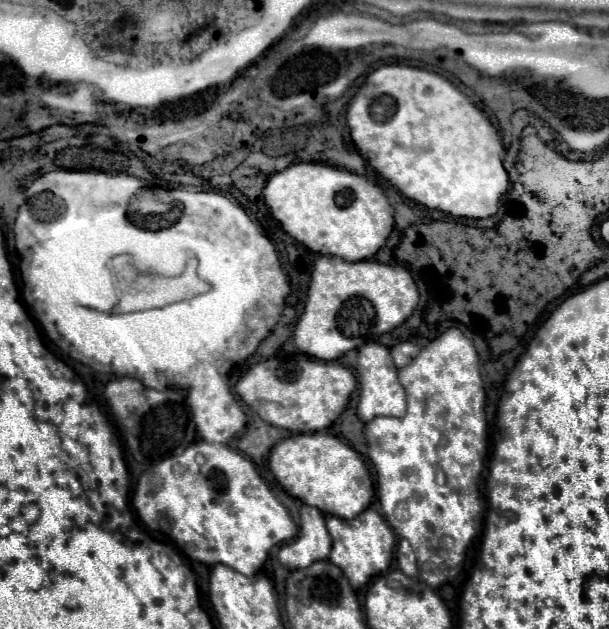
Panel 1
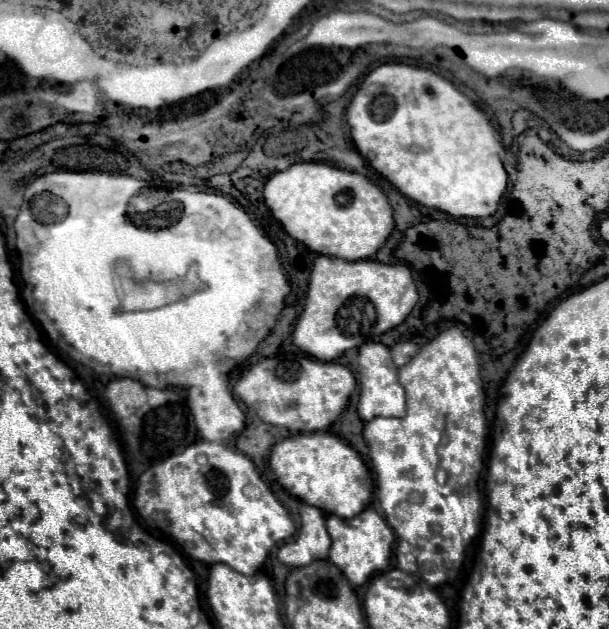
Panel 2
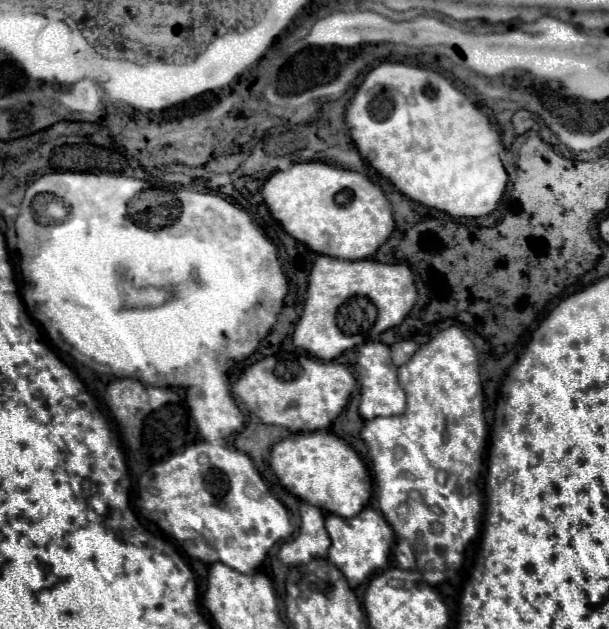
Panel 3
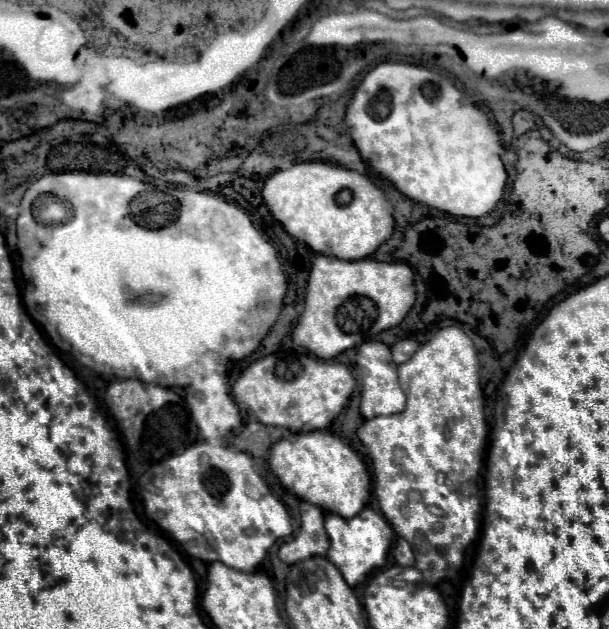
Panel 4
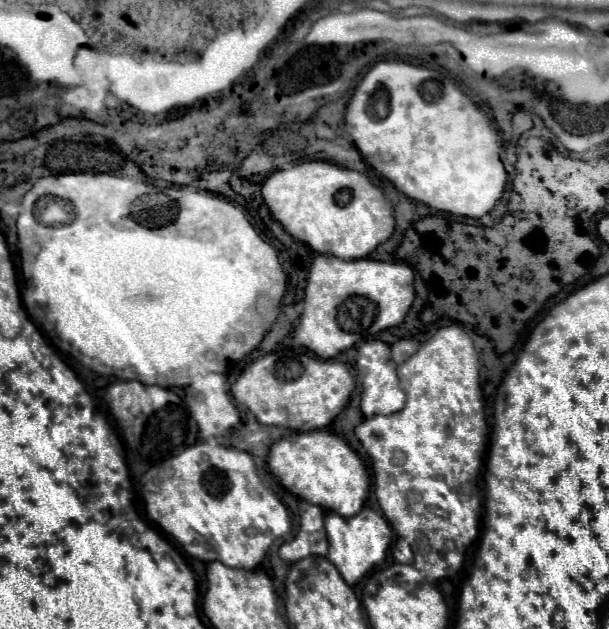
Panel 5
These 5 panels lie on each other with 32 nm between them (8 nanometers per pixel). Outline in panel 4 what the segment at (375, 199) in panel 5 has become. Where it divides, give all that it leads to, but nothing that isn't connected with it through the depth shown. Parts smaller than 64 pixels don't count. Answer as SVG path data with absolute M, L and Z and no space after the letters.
M300 162L290 166L288 170L274 172L264 188L262 188L264 202L268 204L272 216L284 226L284 230L308 244L314 252L336 256L342 260L360 260L368 258L376 252L380 244L384 244L394 232L394 218L392 218L392 204L386 200L384 192L374 186L364 174L354 170L346 170L342 166L326 164L326 162Z

